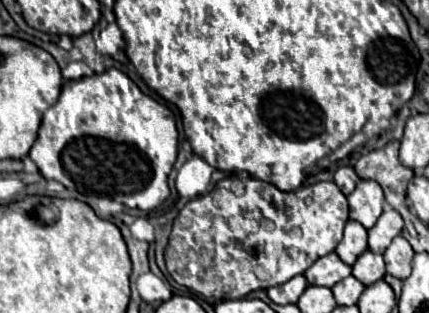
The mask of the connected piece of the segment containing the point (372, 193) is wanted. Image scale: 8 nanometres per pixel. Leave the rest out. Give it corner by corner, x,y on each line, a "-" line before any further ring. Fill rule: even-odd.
358,181
356,189
348,195
350,203
350,219
362,223
366,229
370,229
382,209
384,209
384,193
382,187
376,181

